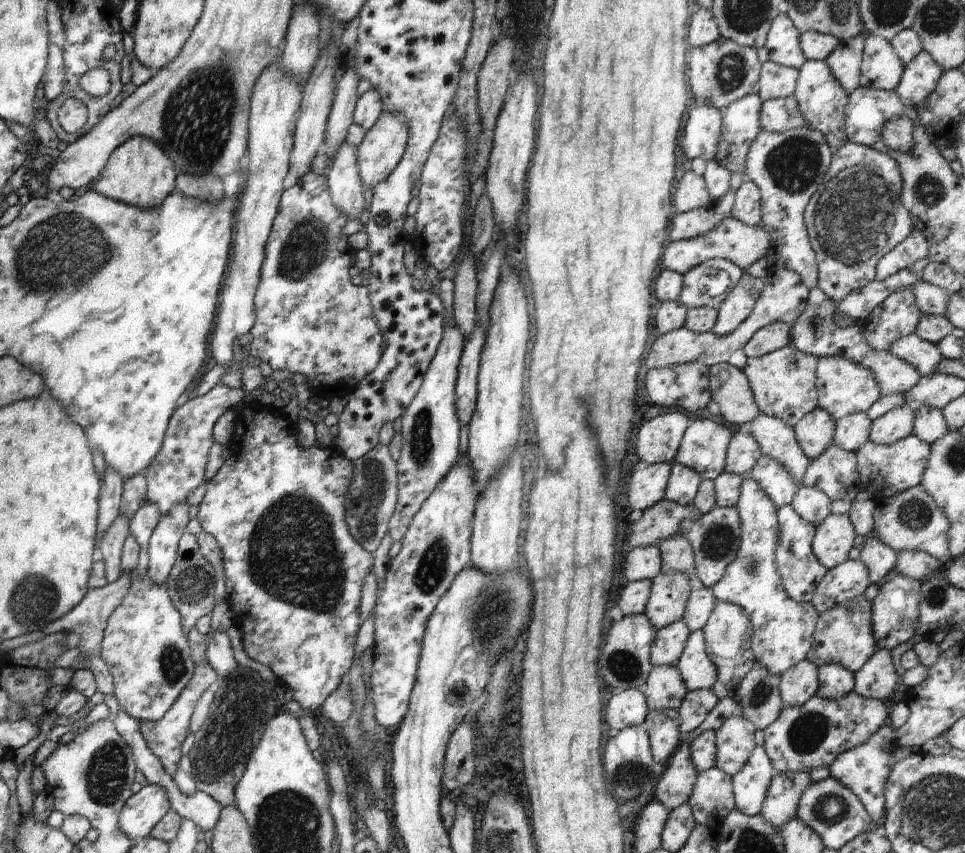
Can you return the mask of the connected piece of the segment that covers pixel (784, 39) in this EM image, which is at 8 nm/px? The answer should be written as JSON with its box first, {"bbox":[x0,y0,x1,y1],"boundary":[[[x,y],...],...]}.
{"bbox":[765,13,807,70],"boundary":[[[779,13],[770,26],[765,47],[769,60],[780,66],[800,70],[807,61],[800,46],[801,32],[787,14]]]}

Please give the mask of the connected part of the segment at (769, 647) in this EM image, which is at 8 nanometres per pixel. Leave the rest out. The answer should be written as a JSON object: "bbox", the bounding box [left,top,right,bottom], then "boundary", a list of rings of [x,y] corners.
{"bbox":[711,473,819,676],"boundary":[[[750,473],[741,477],[742,488],[735,508],[742,524],[738,556],[734,562],[730,562],[720,582],[711,589],[712,596],[720,602],[735,604],[747,612],[753,624],[750,648],[754,661],[766,668],[766,672],[782,676],[788,668],[808,656],[819,614],[812,604],[799,603],[785,591],[775,563],[775,550],[780,536],[777,506],[758,486],[758,482],[754,482]]]}

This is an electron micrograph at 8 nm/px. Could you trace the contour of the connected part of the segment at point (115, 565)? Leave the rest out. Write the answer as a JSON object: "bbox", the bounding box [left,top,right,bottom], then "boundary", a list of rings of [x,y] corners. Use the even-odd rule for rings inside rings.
{"bbox":[97,516,129,584],"boundary":[[[116,516],[108,532],[97,545],[104,559],[104,570],[107,584],[114,583],[120,576],[120,564],[123,544],[128,536],[129,522],[124,516]]]}

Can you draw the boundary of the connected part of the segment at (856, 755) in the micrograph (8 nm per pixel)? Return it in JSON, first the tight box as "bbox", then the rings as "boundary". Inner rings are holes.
{"bbox":[828,724,898,825],"boundary":[[[886,724],[878,732],[874,732],[874,736],[870,740],[860,744],[858,748],[852,748],[838,756],[828,768],[830,778],[834,778],[836,782],[846,786],[850,792],[854,792],[860,798],[866,812],[870,814],[870,818],[878,825],[884,818],[885,786],[888,776],[890,776],[890,766],[892,766],[888,762],[892,758],[892,752],[898,748],[898,744],[895,730]]]}

